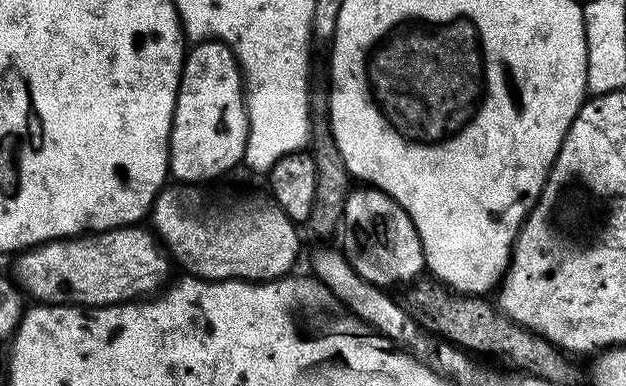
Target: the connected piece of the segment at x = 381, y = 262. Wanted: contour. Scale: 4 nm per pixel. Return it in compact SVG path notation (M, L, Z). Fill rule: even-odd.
M357 185L350 190L343 227L349 230L343 254L363 281L382 289L394 289L400 283L412 284L418 278L416 275L426 270L425 254L411 217L377 187Z

